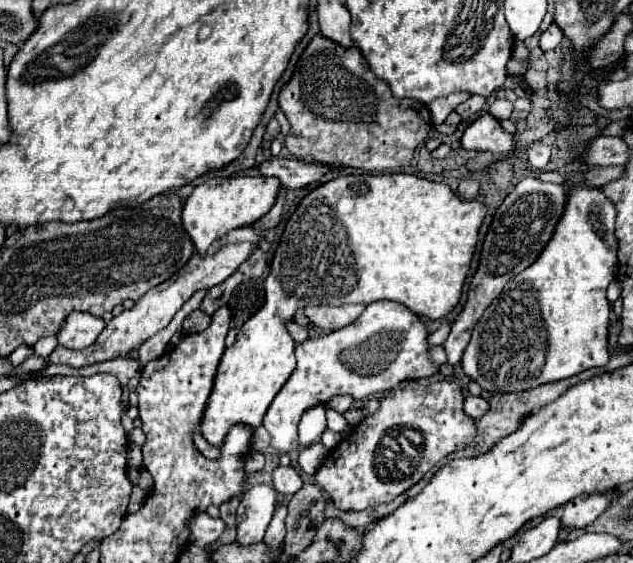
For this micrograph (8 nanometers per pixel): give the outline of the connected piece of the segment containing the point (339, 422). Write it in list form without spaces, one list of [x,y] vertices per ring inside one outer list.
[[[326,409],[327,427],[336,432],[342,433],[344,427],[348,427],[348,421],[344,419],[344,415],[332,411],[332,409]]]

